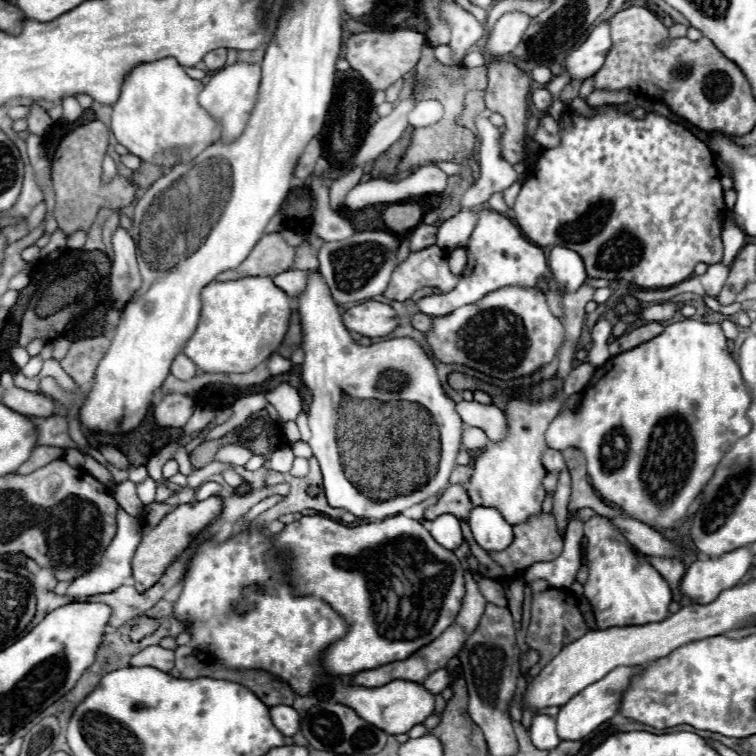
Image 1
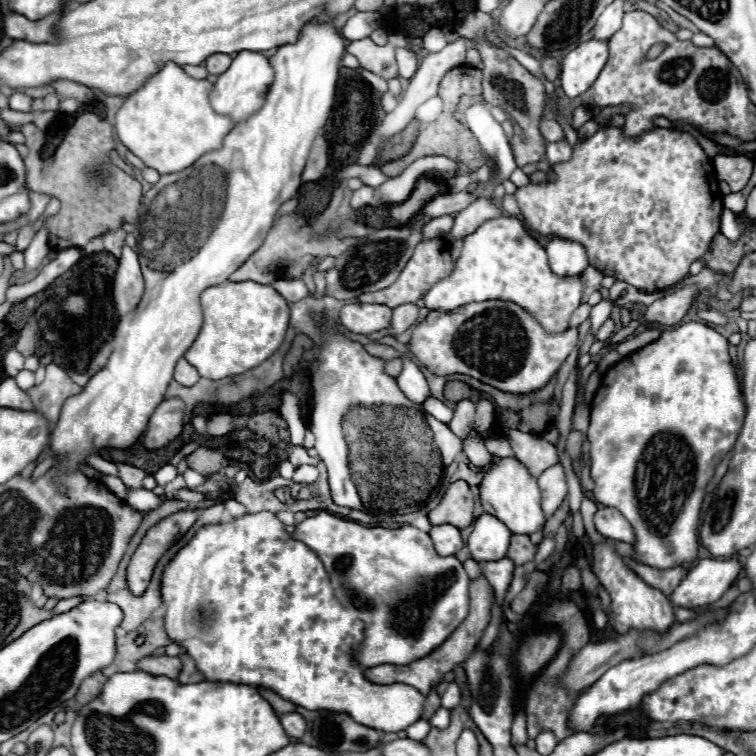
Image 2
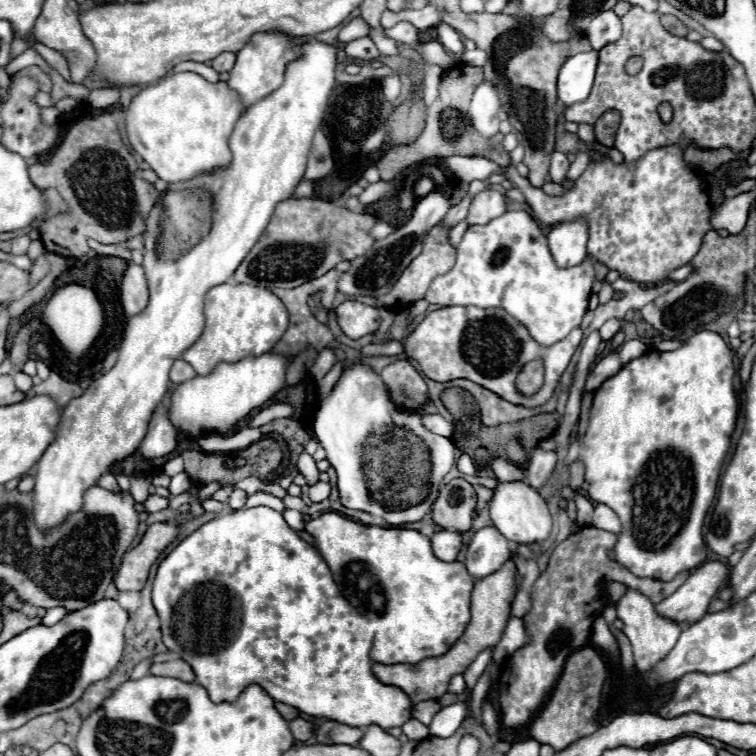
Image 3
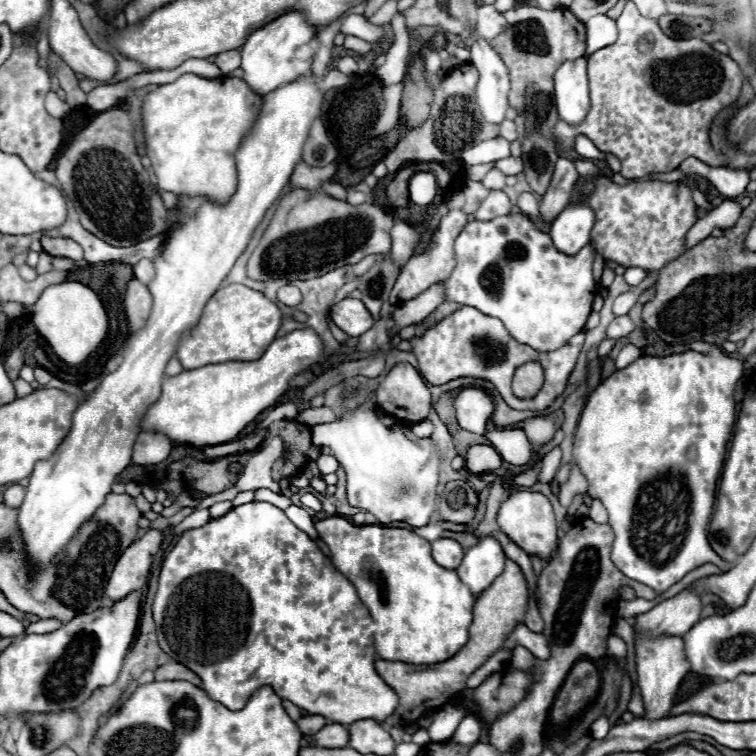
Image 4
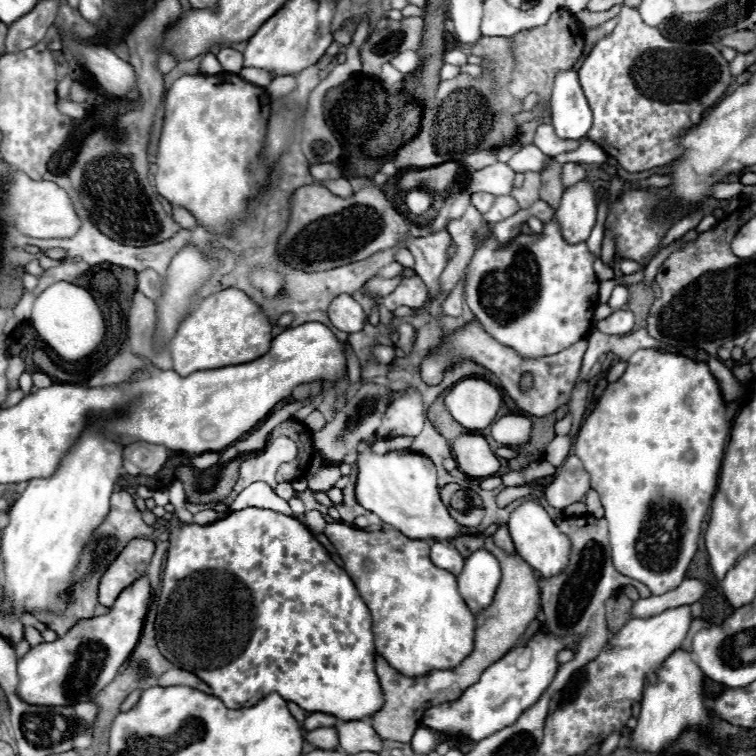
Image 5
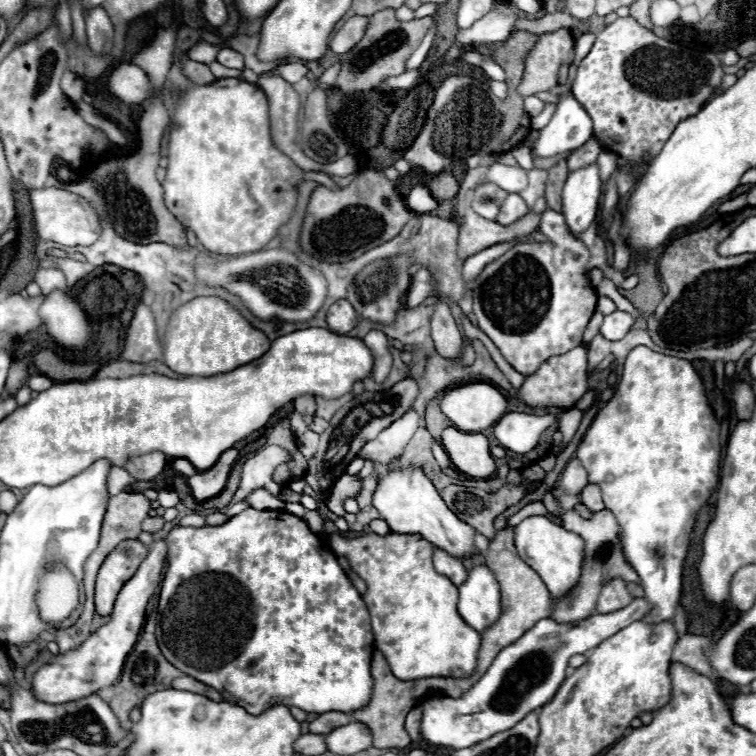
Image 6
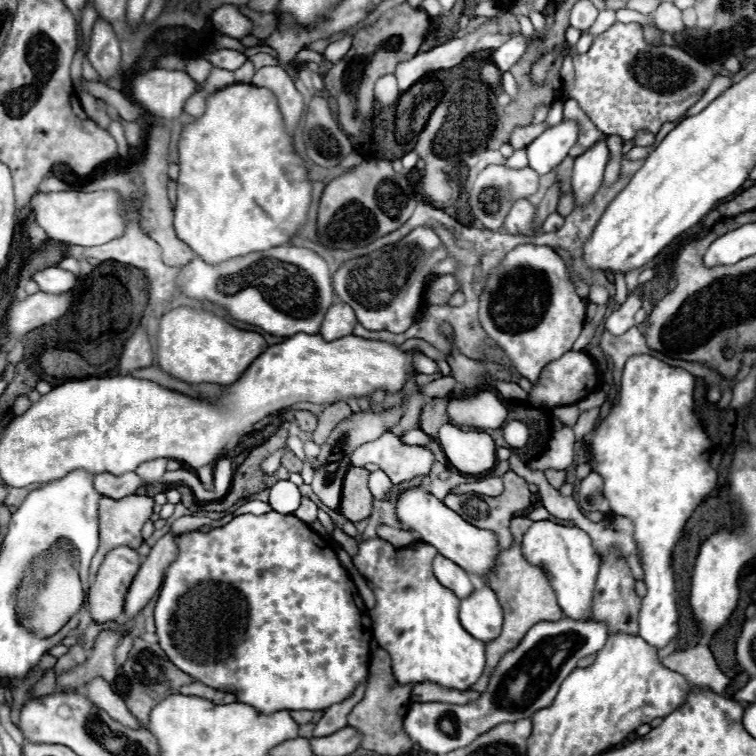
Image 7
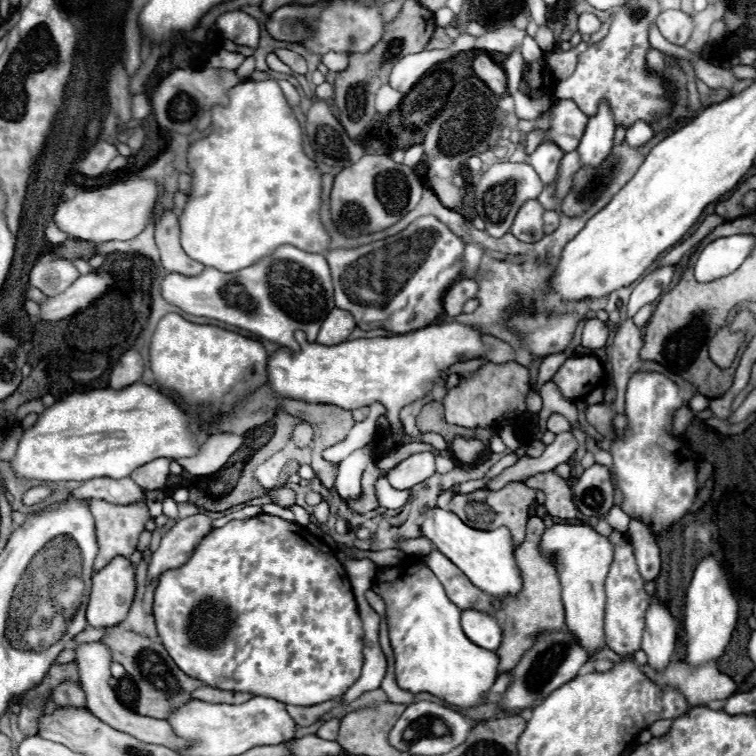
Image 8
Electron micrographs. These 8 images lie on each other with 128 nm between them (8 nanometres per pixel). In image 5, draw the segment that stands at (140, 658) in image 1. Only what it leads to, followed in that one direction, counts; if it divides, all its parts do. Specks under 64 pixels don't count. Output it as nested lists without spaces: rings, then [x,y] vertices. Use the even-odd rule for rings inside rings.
[[[170,668],[166,670],[164,674],[160,674],[158,678],[158,684],[160,686],[174,686],[174,684],[182,684],[182,686],[190,686],[190,688],[196,688],[196,690],[202,690],[206,694],[210,694],[210,686],[204,684],[198,676],[186,672],[186,670],[180,670],[180,668]]]

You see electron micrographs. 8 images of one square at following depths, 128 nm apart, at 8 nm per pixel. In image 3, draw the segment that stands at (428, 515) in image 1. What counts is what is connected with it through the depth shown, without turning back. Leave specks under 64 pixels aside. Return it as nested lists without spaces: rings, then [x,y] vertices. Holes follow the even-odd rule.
[[[456,478],[440,490],[432,506],[432,520],[442,528],[456,528],[458,532],[468,532],[472,526],[474,508],[474,488],[466,480]]]

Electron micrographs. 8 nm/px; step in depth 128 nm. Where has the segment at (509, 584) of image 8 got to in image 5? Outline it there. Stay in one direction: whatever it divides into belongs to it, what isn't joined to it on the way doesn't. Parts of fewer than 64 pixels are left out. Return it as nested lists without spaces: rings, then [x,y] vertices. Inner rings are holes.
[[[364,440],[356,450],[358,476],[354,496],[358,504],[374,512],[382,522],[394,526],[408,538],[450,540],[458,536],[458,522],[454,522],[454,518],[448,514],[438,494],[434,462],[424,454],[406,450],[376,454],[372,446],[374,440]]]

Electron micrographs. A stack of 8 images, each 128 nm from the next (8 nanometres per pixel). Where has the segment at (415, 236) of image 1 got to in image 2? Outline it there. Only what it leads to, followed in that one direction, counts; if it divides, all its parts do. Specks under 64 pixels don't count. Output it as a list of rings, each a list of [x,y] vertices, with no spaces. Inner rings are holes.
[[[440,216],[430,220],[424,228],[422,228],[422,240],[432,240],[432,238],[442,238],[450,232],[454,218],[452,216]]]

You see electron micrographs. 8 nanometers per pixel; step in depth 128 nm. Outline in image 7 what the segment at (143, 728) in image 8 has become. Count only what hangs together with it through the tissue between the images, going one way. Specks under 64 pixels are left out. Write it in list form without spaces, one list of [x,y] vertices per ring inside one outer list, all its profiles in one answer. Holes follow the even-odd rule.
[[[96,678],[94,682],[90,682],[90,686],[86,688],[86,696],[102,710],[106,710],[114,720],[122,722],[124,726],[130,728],[144,728],[142,724],[138,724],[138,720],[128,712],[126,704],[122,702],[122,698],[110,688],[110,684],[102,678]]]

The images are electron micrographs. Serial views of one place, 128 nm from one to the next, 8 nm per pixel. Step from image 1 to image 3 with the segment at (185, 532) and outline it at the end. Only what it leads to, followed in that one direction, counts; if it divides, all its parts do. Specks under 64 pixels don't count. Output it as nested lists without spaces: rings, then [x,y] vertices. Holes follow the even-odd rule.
[[[156,522],[152,524],[142,542],[126,552],[126,556],[122,558],[122,564],[116,572],[116,586],[118,590],[126,590],[126,592],[140,592],[146,584],[146,576],[152,568],[152,564],[158,560],[160,552],[176,540],[180,532],[180,526],[178,524],[168,524],[168,522]]]

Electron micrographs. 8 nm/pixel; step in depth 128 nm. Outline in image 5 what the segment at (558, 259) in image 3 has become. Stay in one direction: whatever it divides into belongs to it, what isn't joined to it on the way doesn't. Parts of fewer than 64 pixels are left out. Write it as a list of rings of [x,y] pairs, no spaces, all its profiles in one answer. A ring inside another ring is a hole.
[[[582,180],[578,186],[564,190],[562,202],[556,210],[560,234],[568,244],[586,242],[596,224],[596,198],[592,186]]]

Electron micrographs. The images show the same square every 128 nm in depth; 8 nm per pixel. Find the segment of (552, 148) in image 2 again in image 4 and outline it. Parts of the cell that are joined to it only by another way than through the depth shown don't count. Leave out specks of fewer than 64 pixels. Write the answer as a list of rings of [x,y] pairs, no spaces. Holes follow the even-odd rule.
[[[558,158],[548,192],[540,200],[540,214],[546,222],[554,220],[566,208],[576,180],[578,172],[574,168],[574,162],[570,162],[568,158]]]

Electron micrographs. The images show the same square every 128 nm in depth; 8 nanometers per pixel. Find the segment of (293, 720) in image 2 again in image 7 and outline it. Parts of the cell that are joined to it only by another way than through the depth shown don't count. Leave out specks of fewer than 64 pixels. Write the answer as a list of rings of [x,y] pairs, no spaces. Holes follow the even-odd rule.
[[[360,684],[354,692],[354,696],[350,696],[348,700],[344,700],[342,704],[334,704],[330,708],[324,710],[324,716],[316,722],[316,728],[314,728],[314,736],[316,738],[322,738],[326,734],[334,734],[334,730],[342,730],[348,726],[348,714],[350,710],[362,700],[362,694],[364,694],[364,688],[366,684]]]

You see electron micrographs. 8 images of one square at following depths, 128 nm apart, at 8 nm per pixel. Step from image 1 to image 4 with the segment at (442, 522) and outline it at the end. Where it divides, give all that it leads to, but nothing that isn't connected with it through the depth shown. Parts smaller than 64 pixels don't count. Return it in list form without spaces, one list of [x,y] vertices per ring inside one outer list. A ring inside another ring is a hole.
[[[438,538],[432,542],[432,556],[444,568],[458,568],[462,562],[464,550],[452,538]]]

